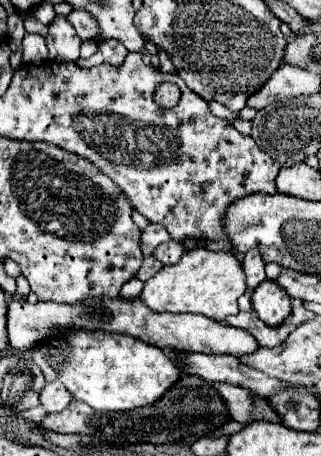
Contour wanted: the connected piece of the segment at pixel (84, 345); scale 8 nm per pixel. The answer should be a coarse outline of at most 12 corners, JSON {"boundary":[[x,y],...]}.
{"boundary":[[68,333],[30,351],[96,411],[154,405],[180,381],[158,347]]}

